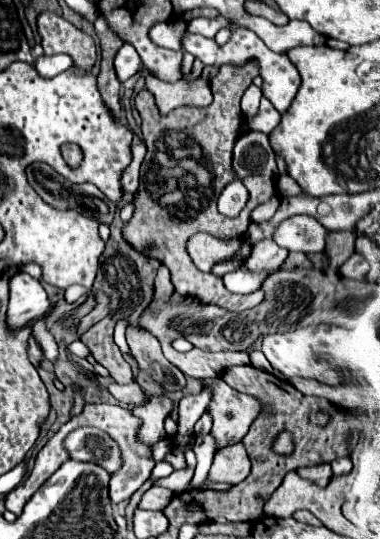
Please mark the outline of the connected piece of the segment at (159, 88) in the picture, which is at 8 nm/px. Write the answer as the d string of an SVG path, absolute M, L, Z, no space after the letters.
M145 74L145 86L155 96L161 116L167 116L167 112L177 106L209 106L213 100L209 82L205 78L199 78L193 84L185 84L183 80L167 84L151 74Z

